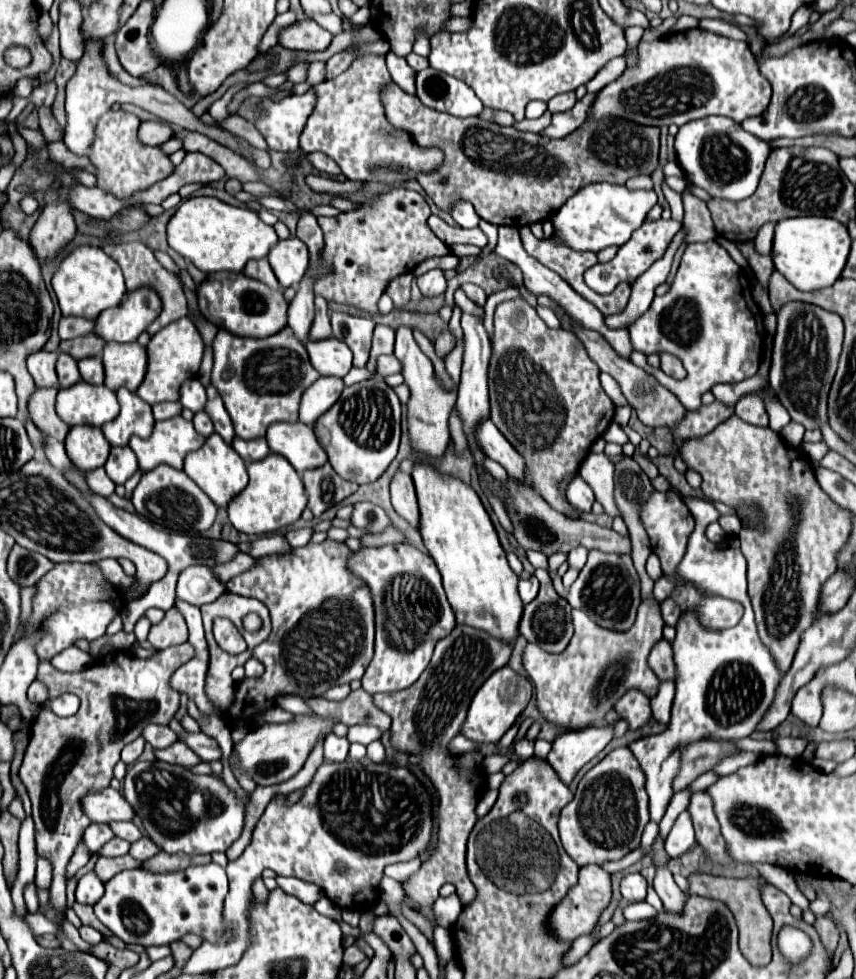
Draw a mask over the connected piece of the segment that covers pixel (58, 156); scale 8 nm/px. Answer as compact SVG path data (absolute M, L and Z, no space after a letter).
M63 141L52 142L48 144L49 157L62 165L66 169L83 169L92 174L95 174L95 167L90 164L90 160L87 157L79 157L74 155L65 146Z

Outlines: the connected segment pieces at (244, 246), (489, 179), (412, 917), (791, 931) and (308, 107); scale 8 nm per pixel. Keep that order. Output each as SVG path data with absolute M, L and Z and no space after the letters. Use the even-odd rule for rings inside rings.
M193 196L181 202L169 220L167 240L175 252L193 262L201 272L209 274L221 270L241 272L249 260L265 258L279 238L273 226L263 224L257 212L249 208L237 208L211 196Z
M391 84L383 90L383 104L387 118L393 126L409 130L419 146L437 146L445 152L445 162L437 172L419 174L419 184L425 194L437 204L439 210L451 212L457 200L471 202L479 218L495 226L527 226L533 222L543 222L553 216L579 188L591 182L611 182L625 184L633 176L651 176L659 164L659 130L657 126L637 126L635 122L621 122L621 118L605 118L605 122L589 122L589 126L579 126L565 138L545 138L533 132L519 132L505 128L481 118L457 118L445 112L437 112L421 104L417 96L409 96Z
M403 902L403 914L405 914L405 918L411 921L421 931L421 933L424 934L429 942L433 944L433 928L428 920L421 914L407 908L405 902Z
M785 926L779 934L779 948L783 952L783 956L789 962L799 962L799 958L807 956L811 950L811 940L805 932L801 932L799 928L791 928Z
M309 90L303 96L289 96L279 102L247 98L239 106L237 114L253 122L263 136L285 136L285 130L303 130L309 114L313 112L313 106L315 106L315 94L313 90ZM257 104L265 108L263 116L255 114Z

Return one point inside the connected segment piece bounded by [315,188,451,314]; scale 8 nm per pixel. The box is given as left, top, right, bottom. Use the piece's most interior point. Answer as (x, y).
(366, 248)

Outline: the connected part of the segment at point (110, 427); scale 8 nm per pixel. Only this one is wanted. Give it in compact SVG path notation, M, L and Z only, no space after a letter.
M125 388L117 390L117 398L121 404L119 416L101 428L105 438L109 440L109 444L127 446L127 442L133 434L147 438L155 424L151 406L147 402L143 402L135 392L129 392Z

